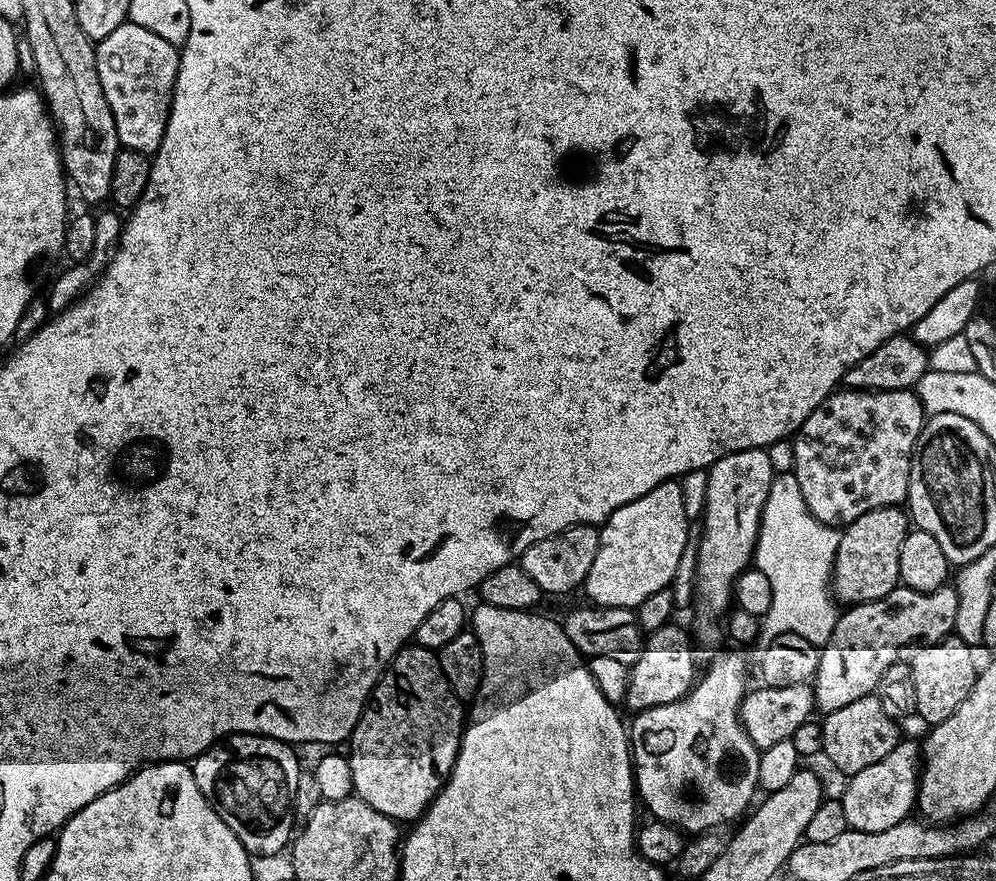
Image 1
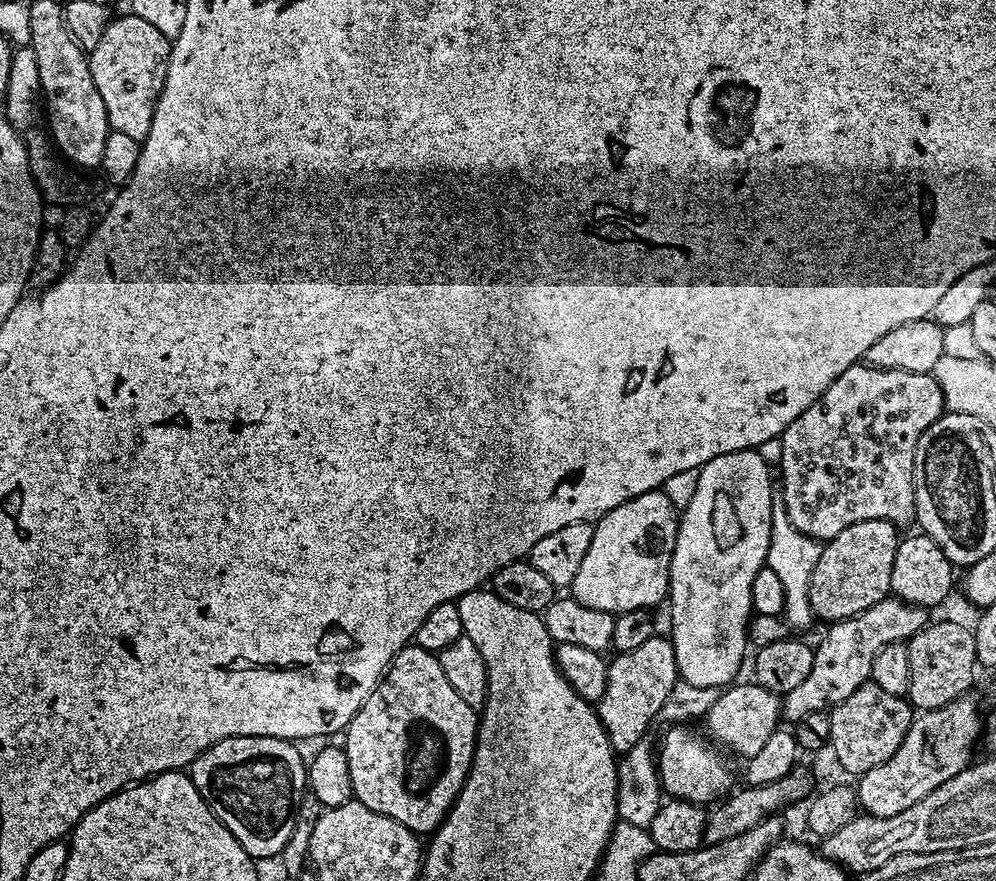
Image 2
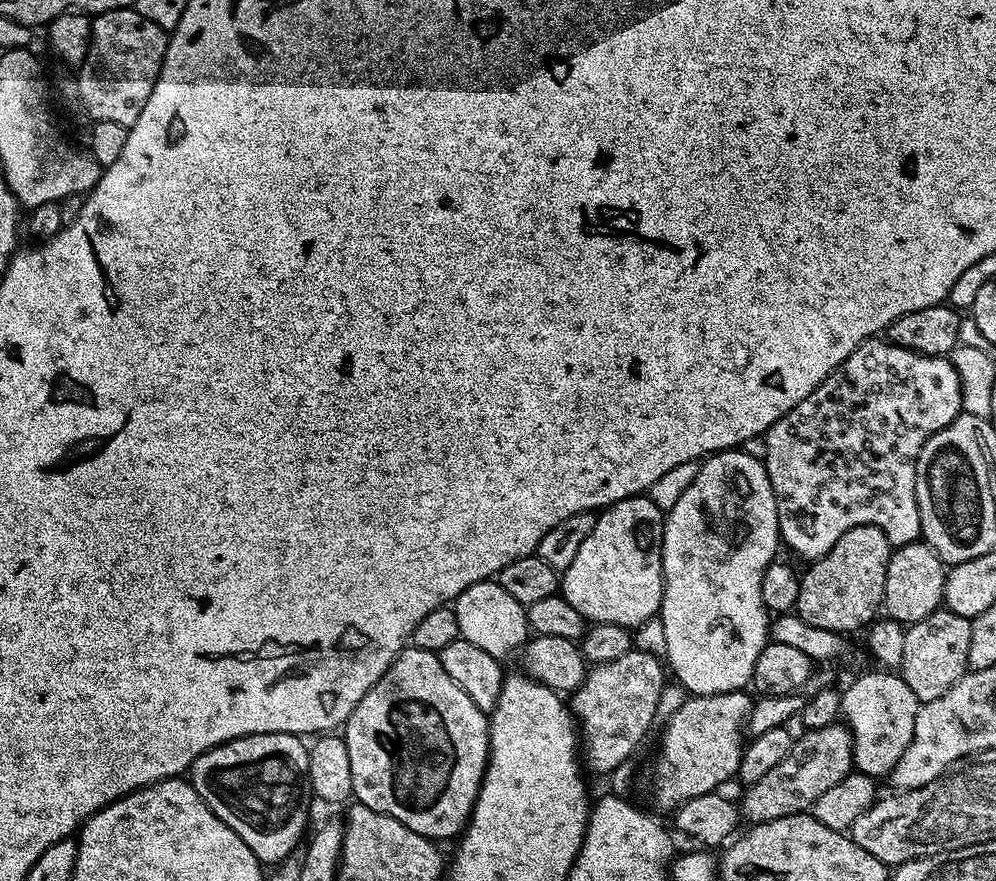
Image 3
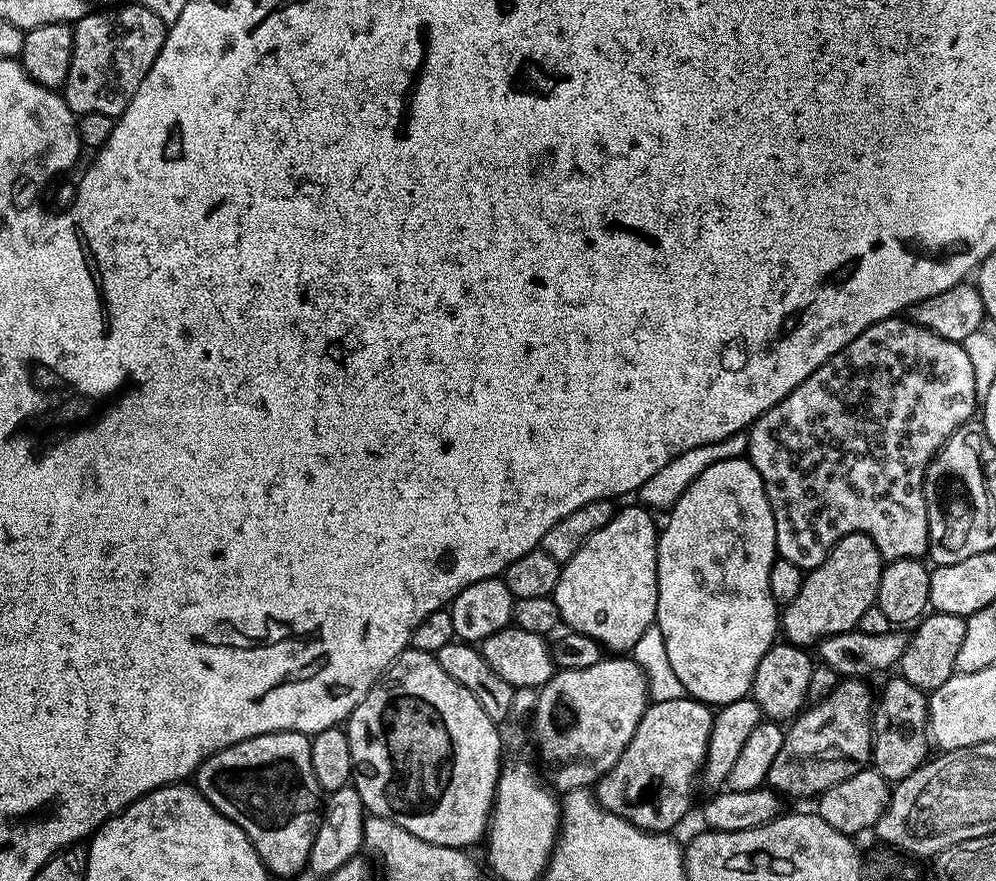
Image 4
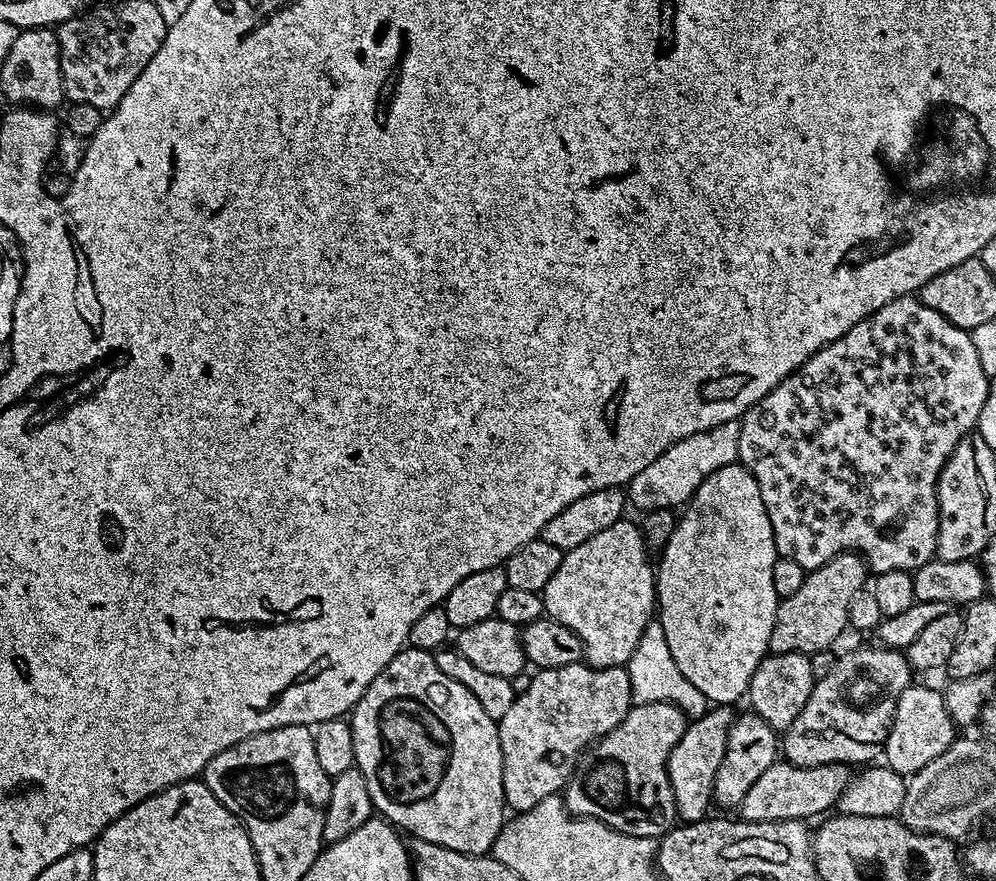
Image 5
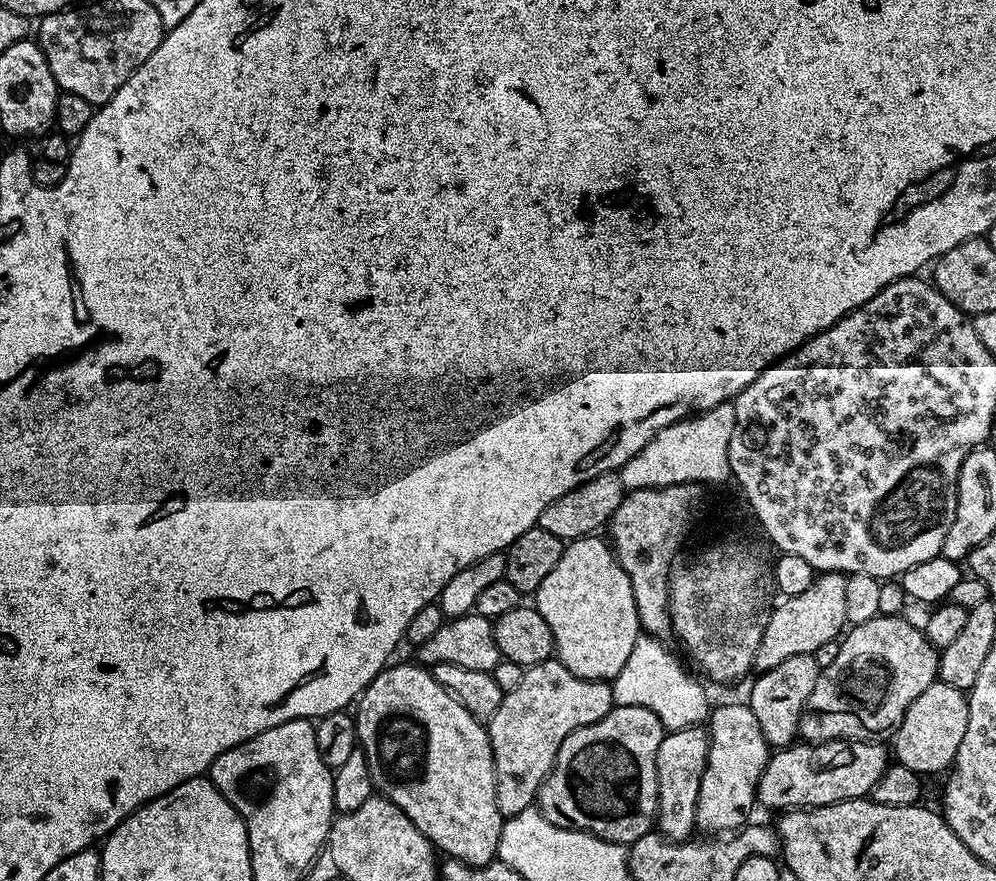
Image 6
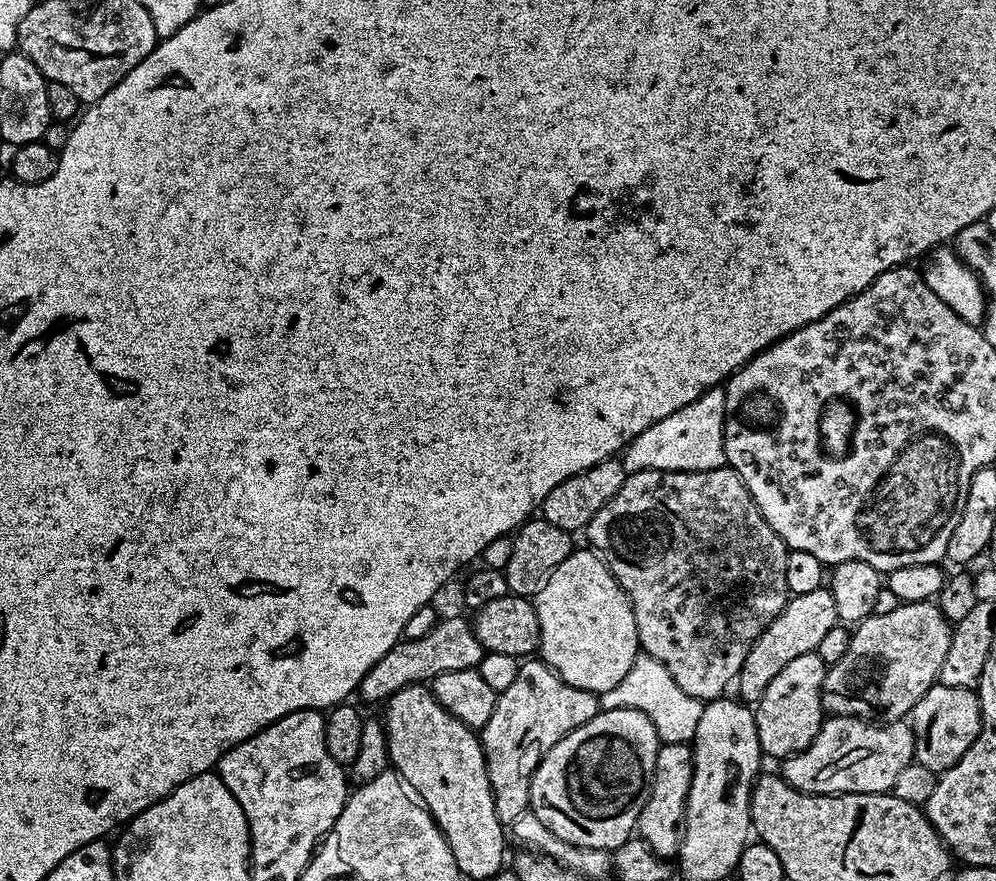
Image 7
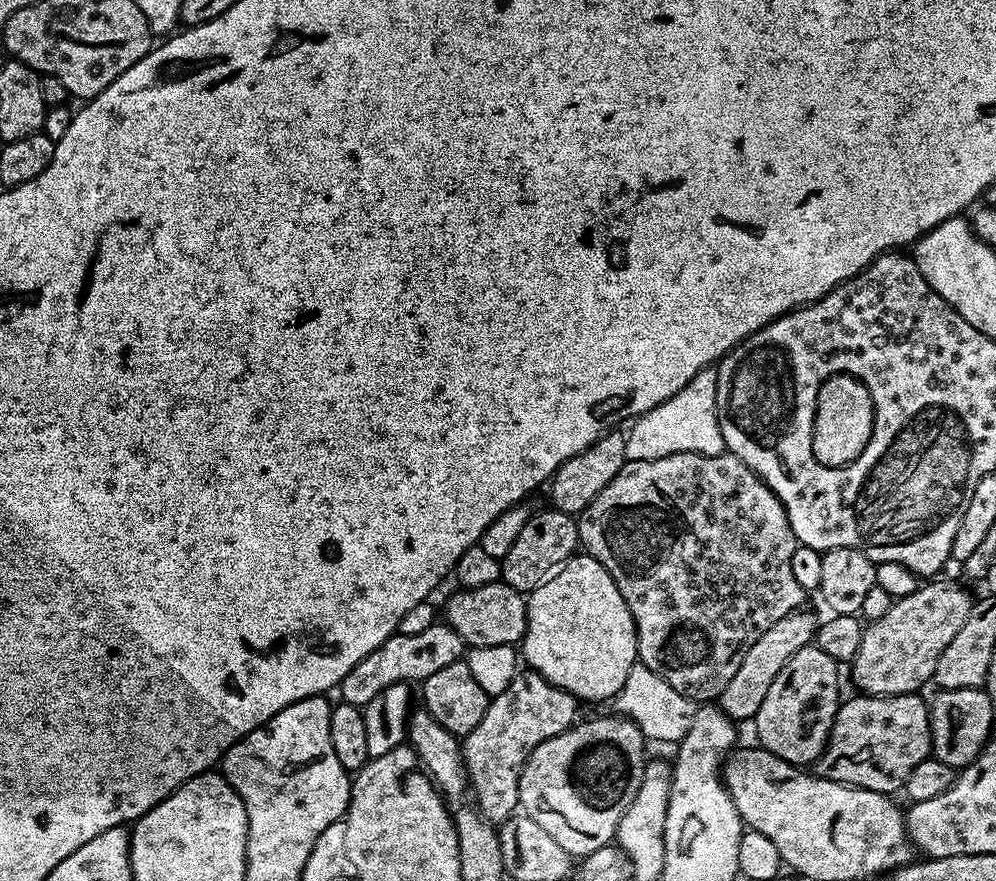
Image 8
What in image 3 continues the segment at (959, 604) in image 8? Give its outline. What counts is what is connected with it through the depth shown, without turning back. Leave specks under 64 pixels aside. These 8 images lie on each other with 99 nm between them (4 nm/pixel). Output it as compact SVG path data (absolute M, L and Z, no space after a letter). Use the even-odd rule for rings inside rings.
M843 723L827 724L797 735L790 750L766 778L747 785L744 797L739 797L740 815L749 825L770 822L774 818L786 818L796 812L808 812L812 804L834 782L842 782L853 771L852 734Z

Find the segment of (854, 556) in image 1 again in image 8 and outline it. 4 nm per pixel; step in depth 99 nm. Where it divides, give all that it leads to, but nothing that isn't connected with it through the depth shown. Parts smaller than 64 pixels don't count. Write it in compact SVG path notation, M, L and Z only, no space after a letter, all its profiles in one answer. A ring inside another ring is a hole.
M808 611L786 614L786 618L774 622L774 626L770 626L770 630L766 630L766 634L762 634L762 638L758 638L758 642L754 642L750 650L746 650L742 666L738 666L734 678L730 678L726 690L722 690L722 694L718 697L718 707L730 719L737 722L751 721L758 714L758 706L762 706L762 701L766 698L766 690L770 690L770 682L778 678L778 670L782 670L782 666L786 666L786 662L790 662L790 658L794 658L798 650L813 643L818 619L816 620L814 613Z

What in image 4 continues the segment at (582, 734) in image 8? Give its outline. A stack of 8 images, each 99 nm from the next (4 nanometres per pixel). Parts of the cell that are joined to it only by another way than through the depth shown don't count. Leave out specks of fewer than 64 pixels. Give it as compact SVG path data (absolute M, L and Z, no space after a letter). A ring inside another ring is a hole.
M687 695L674 702L649 703L642 714L642 722L638 722L638 730L634 730L634 738L630 738L626 750L622 750L622 758L618 758L612 769L596 781L596 800L606 810L626 818L626 822L642 830L671 833L672 827L687 814L692 804L692 791L697 791L698 777L710 742L713 717L714 712L709 705Z

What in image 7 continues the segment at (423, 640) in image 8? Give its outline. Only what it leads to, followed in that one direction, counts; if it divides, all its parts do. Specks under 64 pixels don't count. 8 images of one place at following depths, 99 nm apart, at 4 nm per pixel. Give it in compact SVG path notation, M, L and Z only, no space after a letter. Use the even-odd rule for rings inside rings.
M448 616L445 620L444 617L437 619L430 634L413 640L401 638L393 648L386 650L386 654L382 654L382 658L378 658L374 666L370 666L366 678L362 678L358 696L379 705L406 686L427 685L438 674L446 674L450 670L479 669L484 653L482 642L478 642L476 637L476 629L469 621L467 624L460 616Z

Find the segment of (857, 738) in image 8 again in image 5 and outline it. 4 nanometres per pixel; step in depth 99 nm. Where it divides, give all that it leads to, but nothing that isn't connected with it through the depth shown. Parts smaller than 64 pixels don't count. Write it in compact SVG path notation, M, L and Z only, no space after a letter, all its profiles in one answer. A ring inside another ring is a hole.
M777 762L768 767L766 774L746 790L746 798L738 805L739 819L750 822L774 822L775 820L811 821L811 816L823 817L829 810L835 809L840 803L840 796L846 790L850 779L850 768L846 764L823 764L822 766L794 766L787 762Z

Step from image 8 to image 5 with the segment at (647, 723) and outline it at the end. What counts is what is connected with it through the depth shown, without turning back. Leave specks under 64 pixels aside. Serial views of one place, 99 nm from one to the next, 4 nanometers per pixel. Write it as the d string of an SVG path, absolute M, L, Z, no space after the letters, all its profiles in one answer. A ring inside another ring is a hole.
M659 619L649 620L646 630L642 630L642 638L638 638L638 646L628 659L626 667L633 705L666 702L682 710L688 718L701 716L708 711L710 702L702 694L702 690L697 690L688 681L686 674L678 670L678 662L674 662L674 654L670 654L670 646L666 646L666 630L662 630Z

